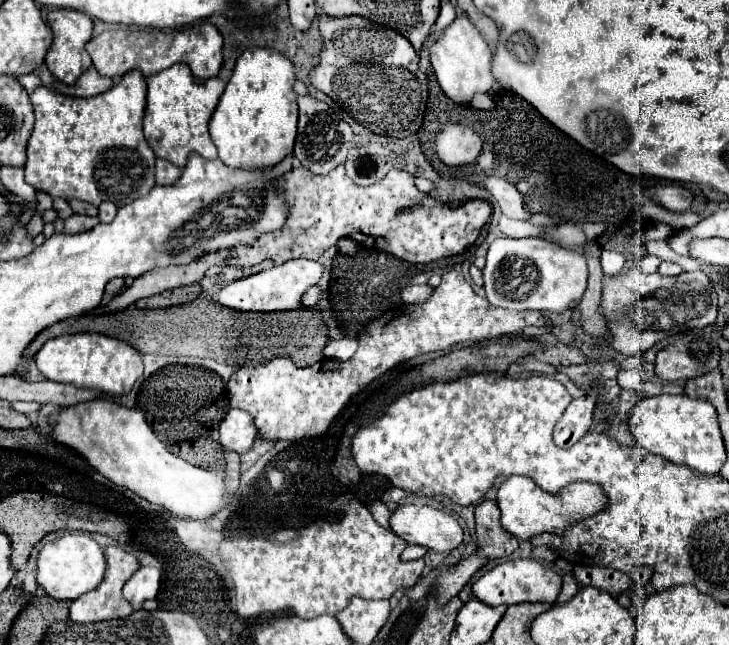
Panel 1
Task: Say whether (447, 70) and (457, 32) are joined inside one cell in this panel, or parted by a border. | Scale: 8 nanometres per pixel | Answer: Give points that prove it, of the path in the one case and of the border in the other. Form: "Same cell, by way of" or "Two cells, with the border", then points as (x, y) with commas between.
Same cell, by way of (458, 53)

